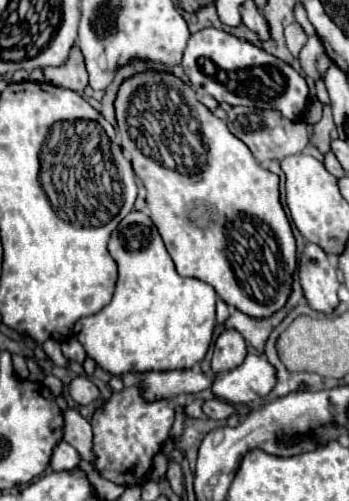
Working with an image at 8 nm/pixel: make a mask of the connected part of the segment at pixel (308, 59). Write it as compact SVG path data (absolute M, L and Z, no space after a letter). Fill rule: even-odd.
M316 34L309 36L298 55L298 60L300 65L302 65L302 69L304 69L304 73L310 75L312 79L318 77L318 73L316 73L316 59L320 55L324 55L322 42Z

